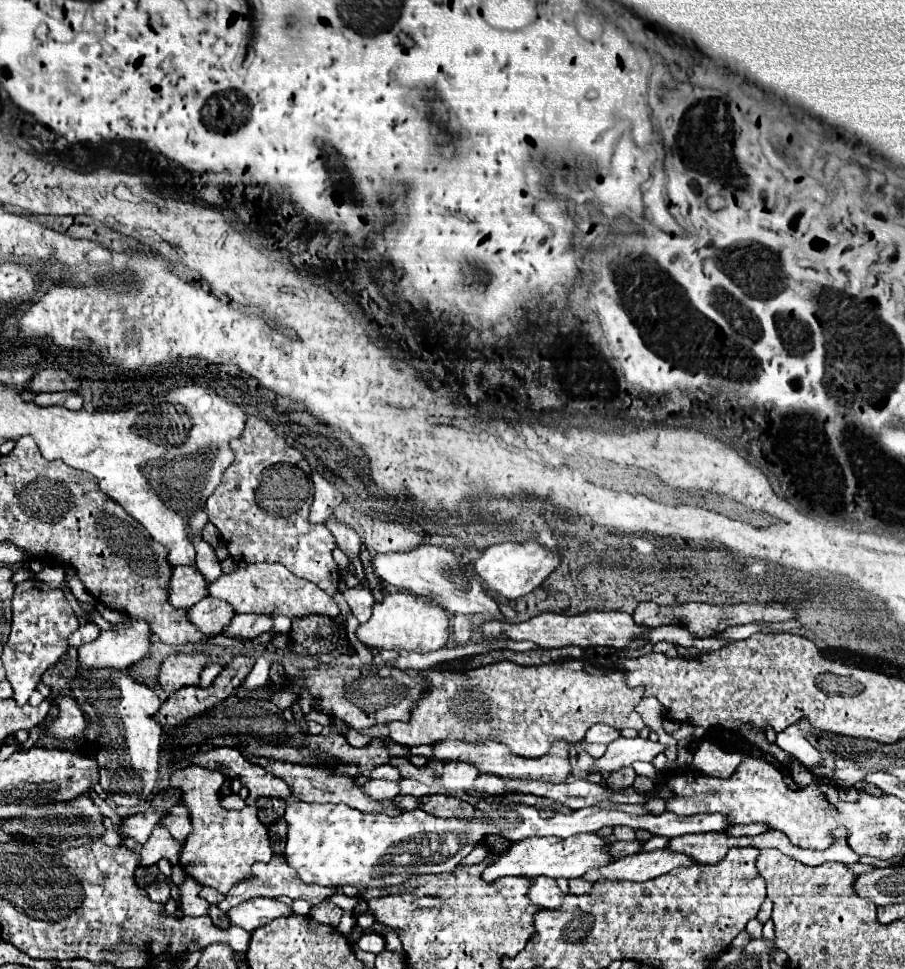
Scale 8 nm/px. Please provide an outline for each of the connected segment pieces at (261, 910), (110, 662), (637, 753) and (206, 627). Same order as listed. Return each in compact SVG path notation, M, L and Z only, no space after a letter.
M258 897L240 903L236 909L230 909L226 915L232 925L240 925L242 929L248 929L248 933L252 933L258 927L264 927L278 917L292 915L292 909L276 899Z
M128 619L126 627L102 631L100 637L78 649L80 669L126 669L140 661L150 647L150 629L144 621Z
M618 737L608 745L608 751L594 761L594 767L600 773L612 773L620 767L628 767L634 761L652 761L660 751L660 743L652 743L650 739Z
M210 595L198 601L194 607L190 607L186 613L188 613L188 621L206 635L222 633L222 627L228 625L228 621L234 615L228 603Z

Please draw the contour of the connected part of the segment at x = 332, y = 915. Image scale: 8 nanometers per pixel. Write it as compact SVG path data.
M320 903L320 905L316 905L316 907L310 909L310 915L318 923L326 923L326 925L334 925L336 927L340 923L344 911L340 907L336 907L336 905L332 905L332 903Z

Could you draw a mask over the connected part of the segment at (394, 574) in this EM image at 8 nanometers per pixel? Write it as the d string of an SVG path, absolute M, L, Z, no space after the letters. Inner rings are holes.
M420 545L406 553L378 553L374 555L374 573L396 589L412 595L424 595L438 601L444 609L458 613L488 613L502 617L498 603L484 593L482 585L474 579L472 571L464 571L458 557L446 547Z

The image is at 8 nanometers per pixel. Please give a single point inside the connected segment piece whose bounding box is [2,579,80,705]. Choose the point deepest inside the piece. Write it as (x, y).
(42, 620)

